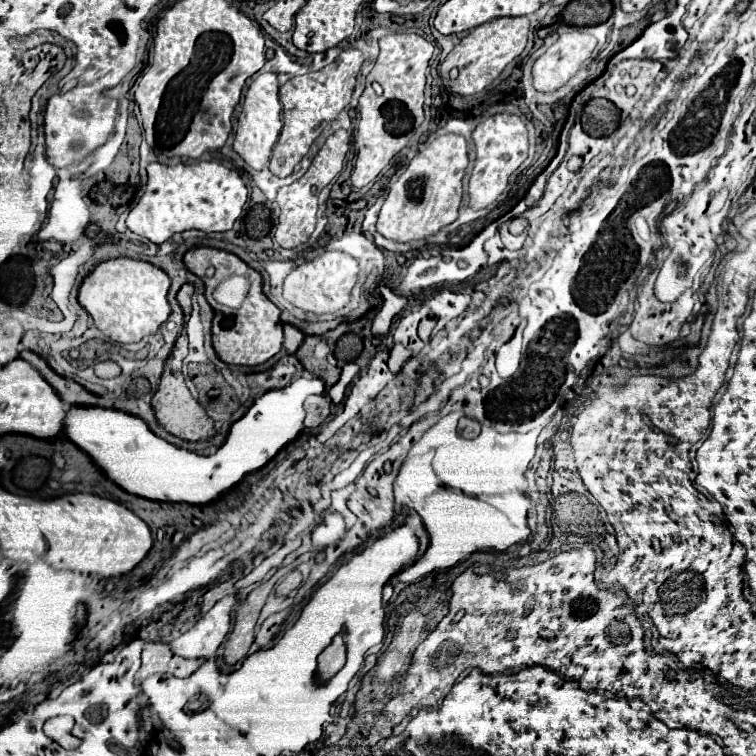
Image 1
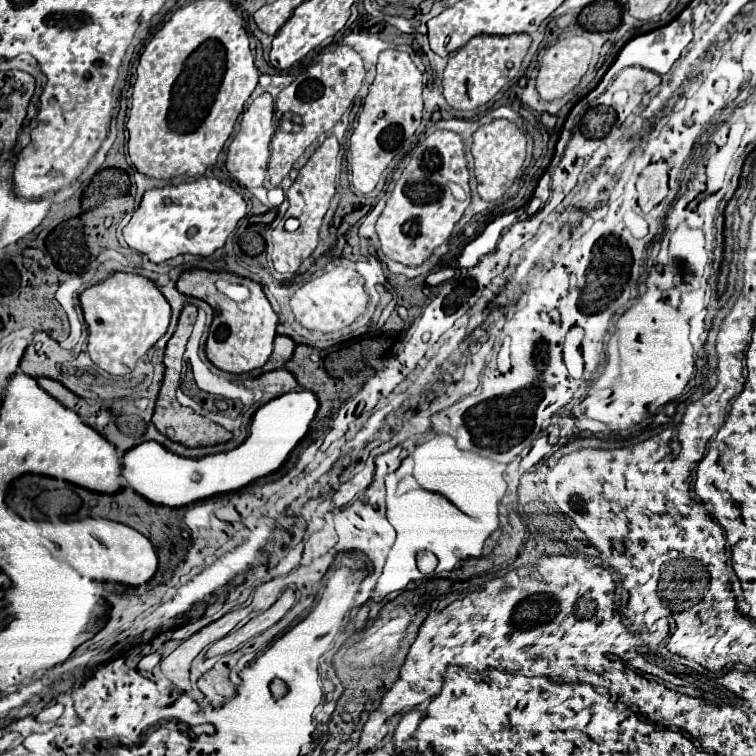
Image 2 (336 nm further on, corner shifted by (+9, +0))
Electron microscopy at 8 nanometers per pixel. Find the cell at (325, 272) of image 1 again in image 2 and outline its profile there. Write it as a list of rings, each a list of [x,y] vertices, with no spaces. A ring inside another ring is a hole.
[[[337,265],[325,275],[301,285],[291,297],[291,309],[303,327],[329,333],[351,325],[365,311],[367,299],[369,297],[363,289],[363,277],[353,267]]]

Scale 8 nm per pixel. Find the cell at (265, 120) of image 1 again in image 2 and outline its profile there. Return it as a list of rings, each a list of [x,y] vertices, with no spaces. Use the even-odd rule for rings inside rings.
[[[261,93],[259,97],[255,97],[251,101],[247,111],[243,113],[241,129],[239,129],[237,137],[229,145],[227,163],[225,163],[231,177],[237,179],[247,189],[259,187],[263,183],[263,179],[265,179],[267,163],[269,163],[269,155],[271,155],[269,153],[269,143],[271,143],[273,133],[275,133],[275,103],[273,103],[273,97],[269,93]]]

